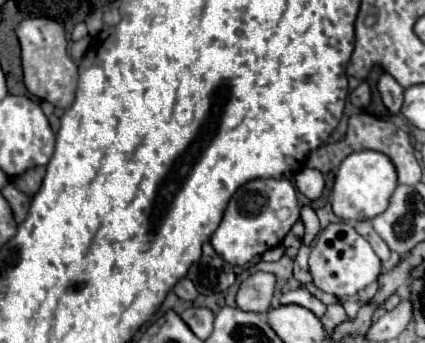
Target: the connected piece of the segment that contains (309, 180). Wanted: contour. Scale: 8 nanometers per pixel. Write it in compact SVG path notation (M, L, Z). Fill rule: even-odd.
M302 169L296 177L294 177L294 183L298 187L298 191L308 197L308 199L318 199L324 191L324 175L316 169Z

